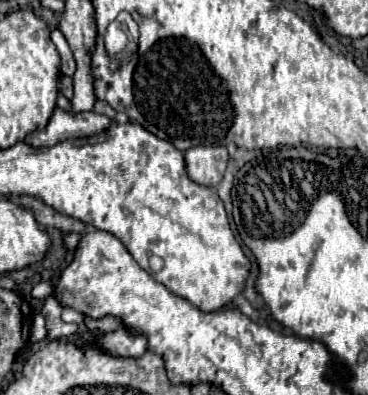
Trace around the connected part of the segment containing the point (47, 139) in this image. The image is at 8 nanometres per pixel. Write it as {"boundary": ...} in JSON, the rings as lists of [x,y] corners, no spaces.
{"boundary":[[[56,107],[48,127],[42,131],[30,133],[24,139],[24,143],[30,147],[54,147],[56,143],[66,141],[66,139],[98,135],[98,133],[110,129],[112,125],[114,125],[114,119],[110,119],[106,115],[98,115],[94,111],[72,115],[72,113],[66,113]]]}

